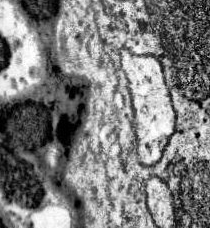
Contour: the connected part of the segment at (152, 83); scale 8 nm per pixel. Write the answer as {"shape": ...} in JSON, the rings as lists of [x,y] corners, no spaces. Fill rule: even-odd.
{"shape":[[[127,49],[121,51],[121,69],[127,77],[127,87],[133,103],[133,125],[137,141],[167,141],[175,133],[175,111],[167,93],[167,85],[163,81],[161,63],[151,55],[131,55]]]}

